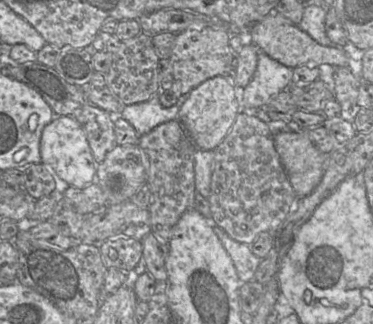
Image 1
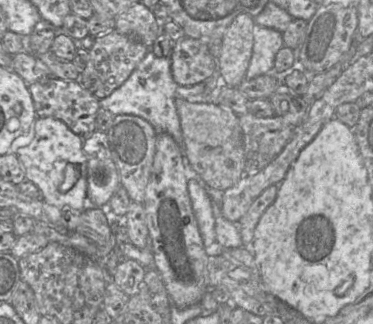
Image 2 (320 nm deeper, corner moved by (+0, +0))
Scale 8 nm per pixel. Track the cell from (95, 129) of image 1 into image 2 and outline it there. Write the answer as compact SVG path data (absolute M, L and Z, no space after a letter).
M49 77L30 84L29 91L37 117L53 117L62 121L82 140L85 140L96 130L95 121L100 108L99 100L79 81Z

